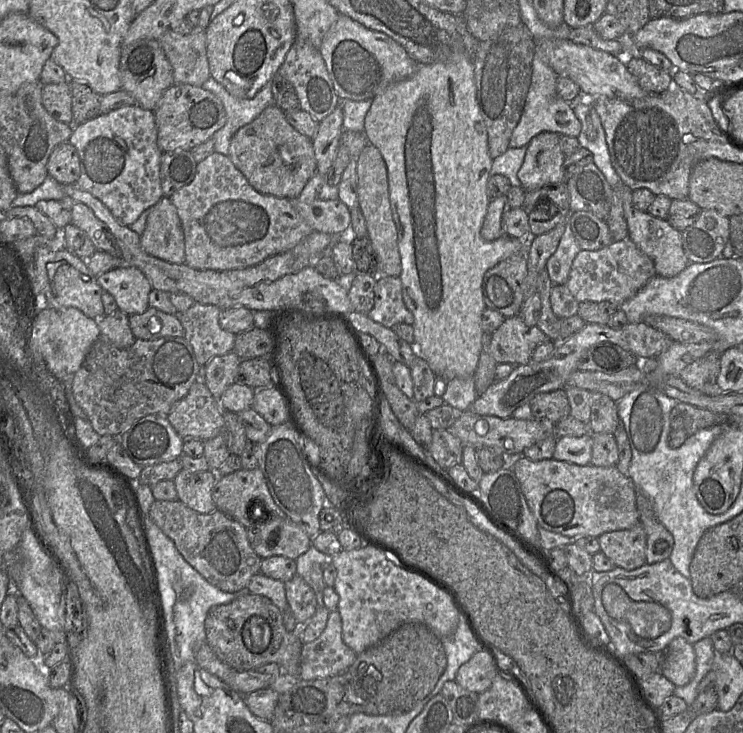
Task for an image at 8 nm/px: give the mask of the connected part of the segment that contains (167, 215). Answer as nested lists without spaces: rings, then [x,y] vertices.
[[[163,196],[150,208],[140,244],[150,256],[173,264],[185,263],[181,222],[176,207],[168,197]]]

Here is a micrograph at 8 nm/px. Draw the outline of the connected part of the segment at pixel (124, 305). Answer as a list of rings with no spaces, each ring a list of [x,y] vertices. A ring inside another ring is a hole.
[[[120,265],[96,277],[101,288],[113,296],[118,310],[128,316],[144,313],[150,306],[150,281],[137,267]]]

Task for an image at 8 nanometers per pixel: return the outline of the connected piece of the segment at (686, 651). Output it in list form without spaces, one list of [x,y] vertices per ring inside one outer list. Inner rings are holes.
[[[683,638],[673,639],[663,654],[659,672],[676,687],[688,684],[694,677],[696,657],[692,644]]]

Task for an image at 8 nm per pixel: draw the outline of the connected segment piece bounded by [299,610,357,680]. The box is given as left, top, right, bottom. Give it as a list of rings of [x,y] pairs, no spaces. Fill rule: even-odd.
[[[337,610],[330,611],[325,629],[312,642],[304,643],[301,649],[299,678],[310,680],[343,674],[354,663],[357,654],[342,639],[342,622]]]

